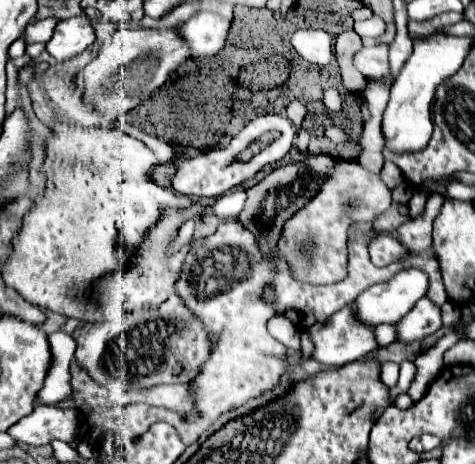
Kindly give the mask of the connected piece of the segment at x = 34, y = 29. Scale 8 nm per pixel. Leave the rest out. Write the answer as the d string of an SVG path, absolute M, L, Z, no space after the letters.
M46 18L46 20L40 20L40 22L28 24L22 40L26 44L36 44L36 42L44 42L46 44L52 38L52 30L54 30L56 22L58 22L56 18Z

